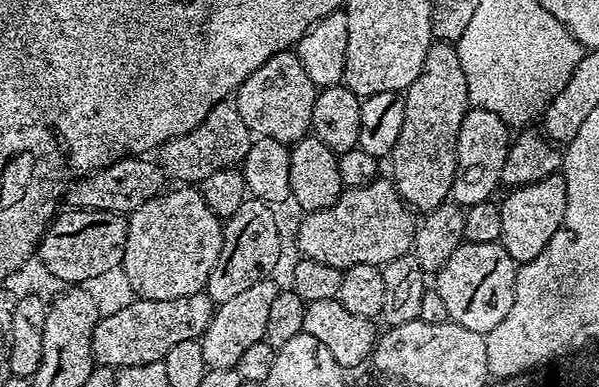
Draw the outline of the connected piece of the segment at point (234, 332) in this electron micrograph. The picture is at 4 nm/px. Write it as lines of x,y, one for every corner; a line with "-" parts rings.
263,278
258,284
246,288
246,292
234,296
234,300
221,302
215,307
210,324
203,338
199,339
202,344
202,356
206,356
208,369
234,368
242,352
246,352
250,344
265,341
271,310
282,293
281,287
276,287
274,283
272,278

